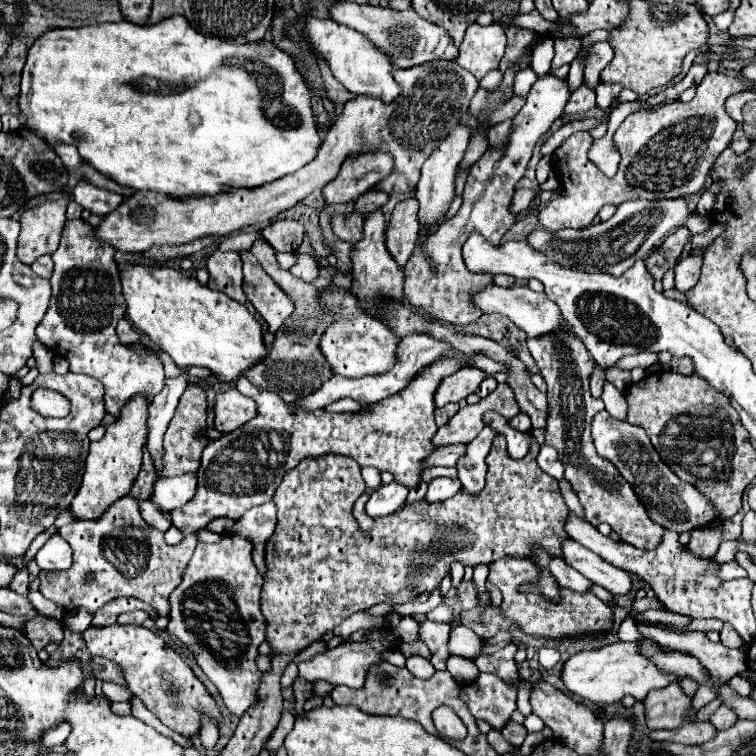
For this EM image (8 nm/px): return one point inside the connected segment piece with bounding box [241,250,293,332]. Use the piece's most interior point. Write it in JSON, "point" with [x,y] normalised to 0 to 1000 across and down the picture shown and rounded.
{"point":[360,401]}

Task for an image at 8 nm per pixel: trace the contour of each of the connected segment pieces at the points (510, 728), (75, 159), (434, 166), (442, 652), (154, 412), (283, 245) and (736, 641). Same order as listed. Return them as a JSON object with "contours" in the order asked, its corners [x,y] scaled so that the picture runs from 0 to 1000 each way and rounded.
{"contours":[[[[673,952],[673,958],[668,958],[668,963],[663,963],[663,971],[665,971],[665,976],[671,976],[679,987],[687,989],[687,987],[692,984],[694,974],[697,974],[697,966],[694,966],[692,958],[684,958],[684,955]]],[[[78,188],[70,198],[73,198],[73,204],[83,212],[86,220],[102,220],[102,217],[107,217],[107,206],[104,206],[102,196],[97,196],[94,190],[81,190],[81,188]]],[[[607,161],[589,185],[581,188],[581,193],[573,198],[573,204],[565,209],[565,214],[560,217],[557,225],[557,238],[549,249],[549,262],[554,265],[554,294],[557,302],[565,302],[567,307],[573,307],[581,294],[586,291],[589,280],[594,278],[599,259],[602,259],[602,235],[604,235],[604,220],[612,212],[615,196],[620,190],[620,180],[623,180],[623,169],[615,161]]],[[[562,820],[554,831],[554,844],[565,852],[565,857],[570,862],[567,876],[573,878],[573,884],[575,886],[589,886],[589,876],[597,868],[594,860],[591,860],[594,828],[573,823],[573,820]]],[[[237,497],[237,500],[226,500],[221,503],[218,513],[205,524],[202,534],[197,537],[197,553],[194,553],[194,598],[200,601],[202,616],[208,622],[208,632],[216,630],[216,574],[229,553],[229,545],[237,534],[239,521],[247,513],[247,497]]],[[[366,291],[348,302],[345,310],[364,328],[364,333],[393,333],[403,304],[393,291]]],[[[959,825],[954,833],[954,849],[962,857],[980,857],[983,854],[983,847],[975,841],[975,836],[970,836],[970,831],[964,831],[964,825]]]]}

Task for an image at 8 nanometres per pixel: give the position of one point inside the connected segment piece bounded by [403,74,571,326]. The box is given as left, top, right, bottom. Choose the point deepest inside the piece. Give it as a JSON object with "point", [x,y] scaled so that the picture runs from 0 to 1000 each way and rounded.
{"point":[585,378]}

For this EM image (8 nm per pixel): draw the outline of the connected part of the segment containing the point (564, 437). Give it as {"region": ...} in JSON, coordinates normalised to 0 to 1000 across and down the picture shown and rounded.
{"region":[[[721,444],[721,450],[697,450],[697,458],[716,489],[718,503],[724,505],[726,550],[721,563],[721,585],[739,595],[739,608],[747,616],[747,632],[766,656],[776,688],[784,696],[803,690],[811,704],[819,706],[821,717],[840,725],[869,725],[880,701],[858,688],[853,672],[848,672],[848,664],[843,664],[837,646],[824,635],[816,619],[787,598],[782,558],[784,550],[798,540],[779,534],[779,497],[787,487],[779,466],[774,466],[774,458],[763,444]]]}

